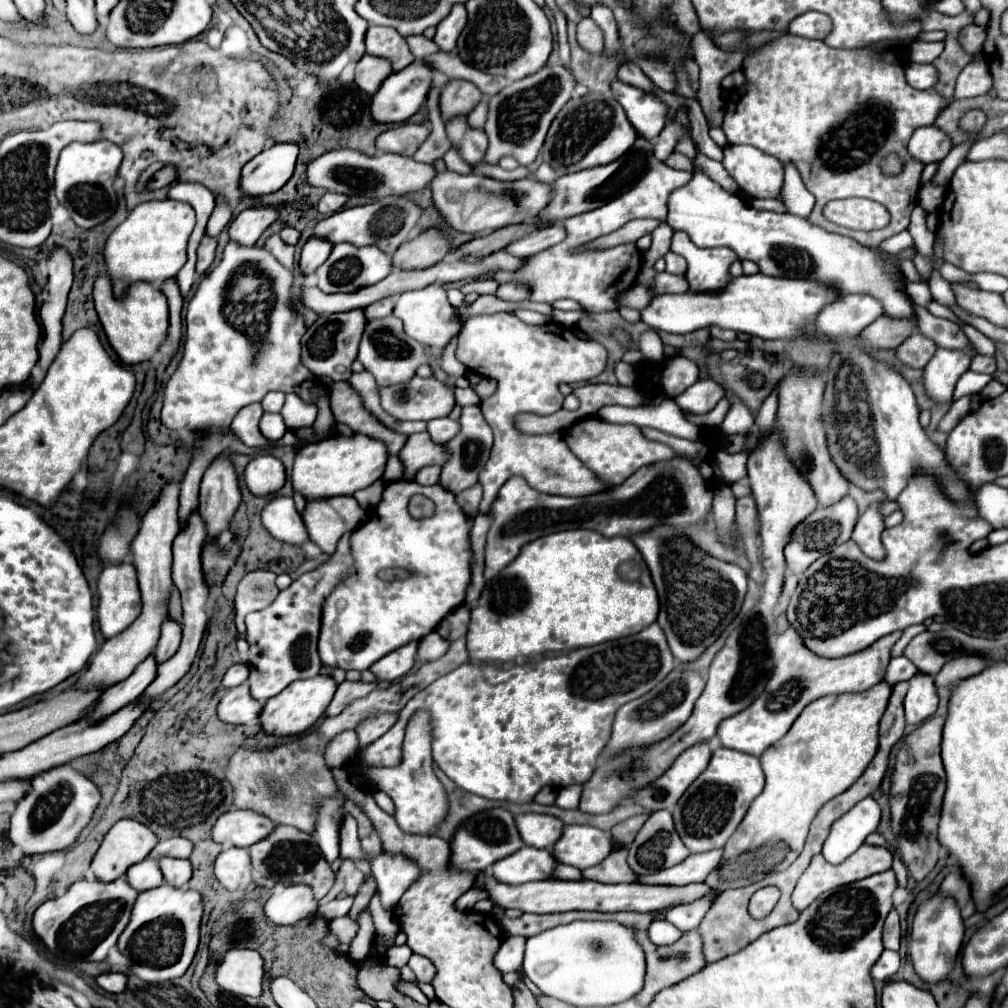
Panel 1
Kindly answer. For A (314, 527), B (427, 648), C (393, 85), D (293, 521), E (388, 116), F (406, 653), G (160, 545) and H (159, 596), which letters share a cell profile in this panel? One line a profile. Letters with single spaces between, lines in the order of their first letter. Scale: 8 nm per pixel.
A
B
C E
D
F
G H

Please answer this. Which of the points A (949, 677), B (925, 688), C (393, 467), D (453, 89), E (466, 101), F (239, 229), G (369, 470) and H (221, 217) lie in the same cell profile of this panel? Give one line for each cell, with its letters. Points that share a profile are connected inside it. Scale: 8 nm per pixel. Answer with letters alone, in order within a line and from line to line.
A
B
C
D E
F
G
H

